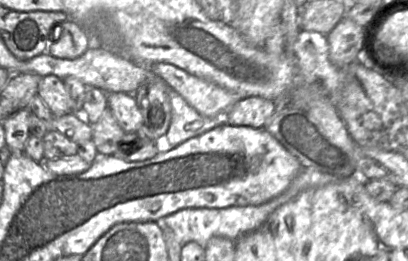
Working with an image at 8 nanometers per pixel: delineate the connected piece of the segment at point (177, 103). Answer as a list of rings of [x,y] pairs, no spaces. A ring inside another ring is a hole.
[[[169,88],[172,109],[169,128],[162,140],[163,147],[175,147],[225,123],[223,116],[207,117],[200,114],[174,89]]]

